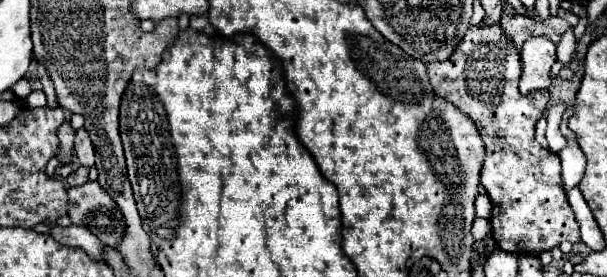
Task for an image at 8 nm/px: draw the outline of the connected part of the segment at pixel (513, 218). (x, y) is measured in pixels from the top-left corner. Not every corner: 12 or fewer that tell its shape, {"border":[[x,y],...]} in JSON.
{"border":[[469,26],[427,66],[485,142],[491,236],[511,254],[579,242],[561,160],[535,140],[549,90],[521,52]]}

